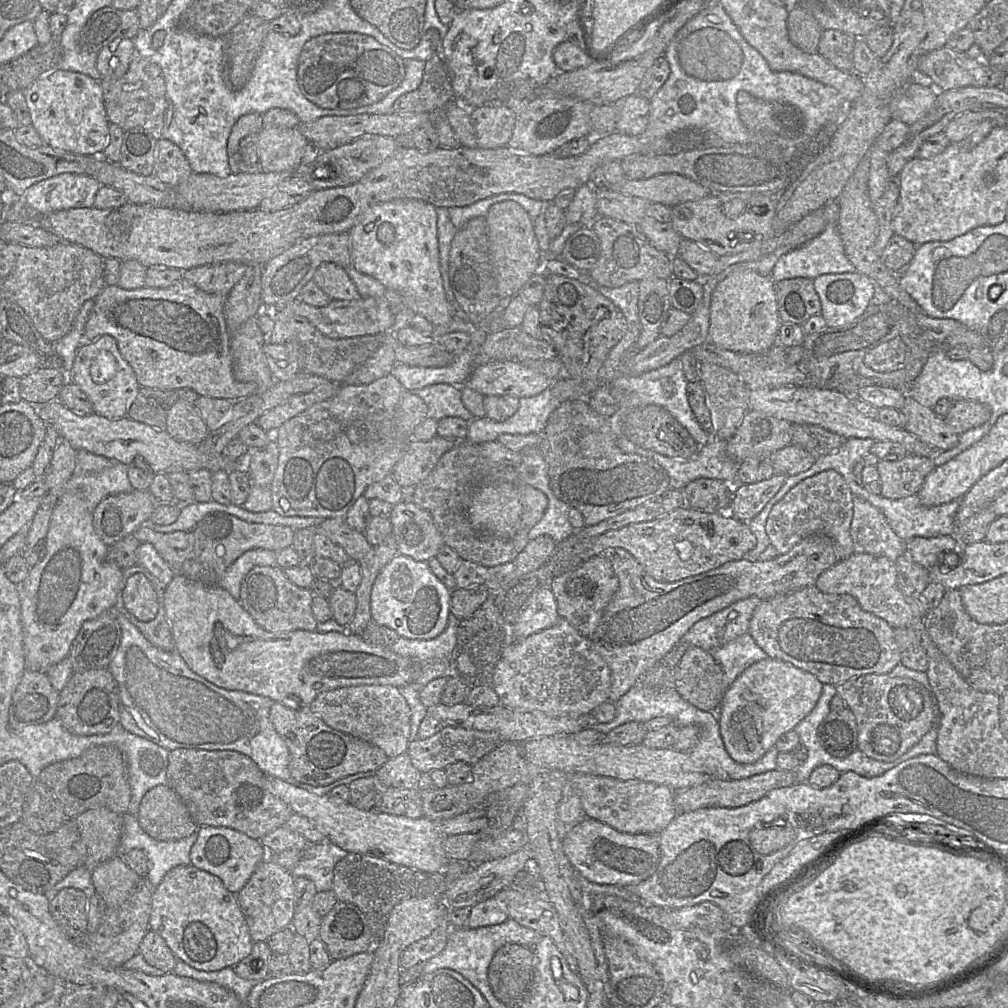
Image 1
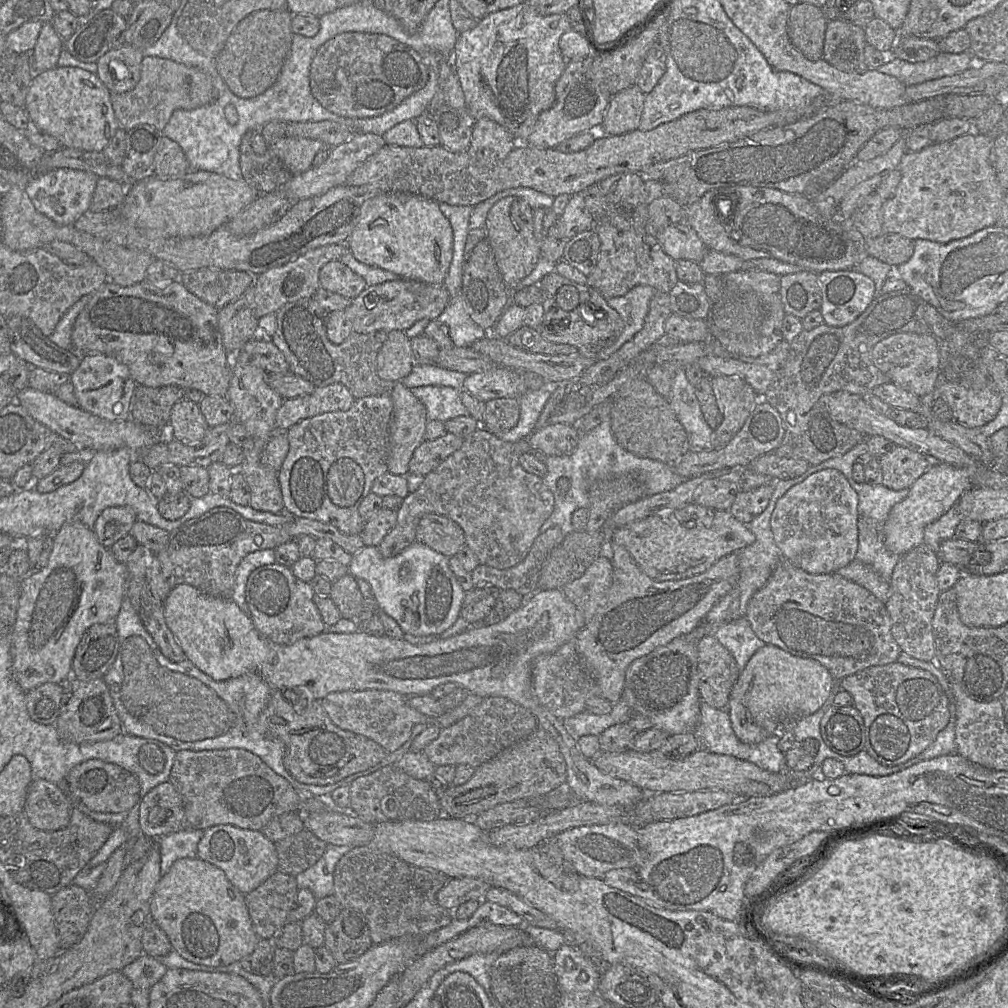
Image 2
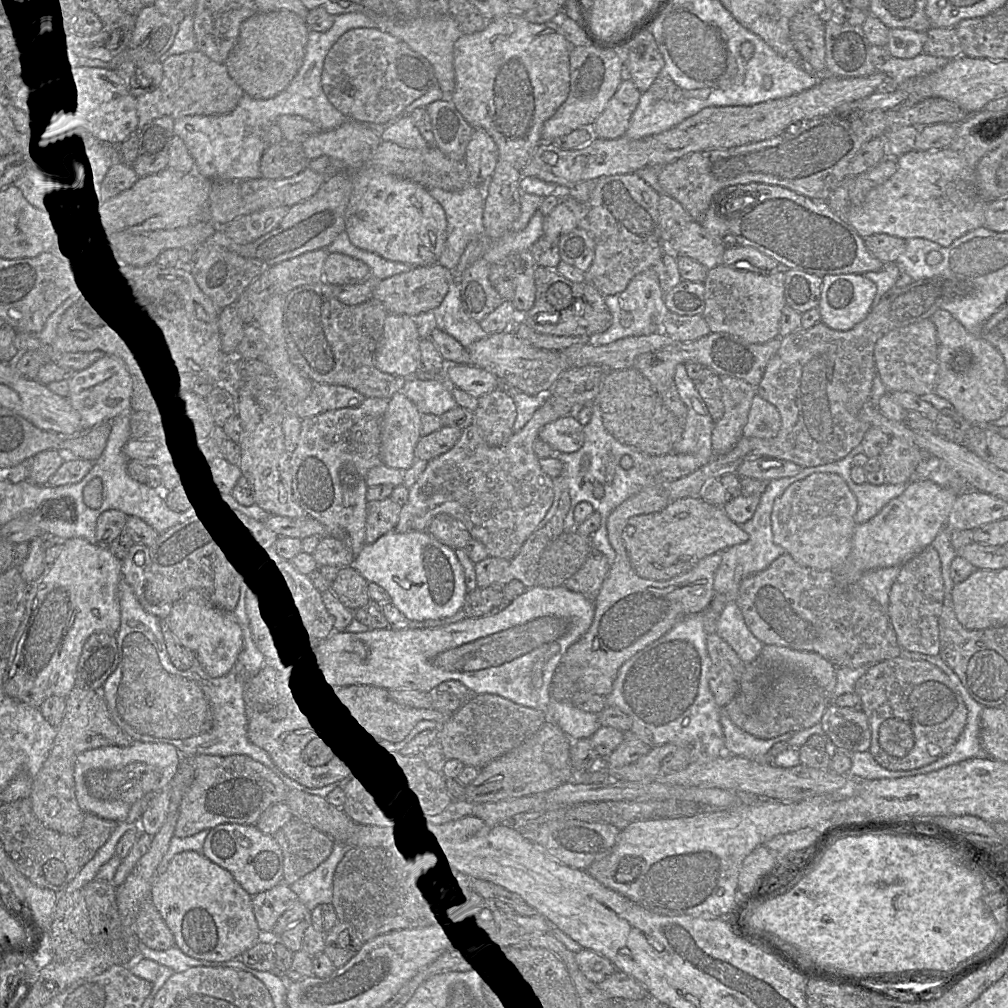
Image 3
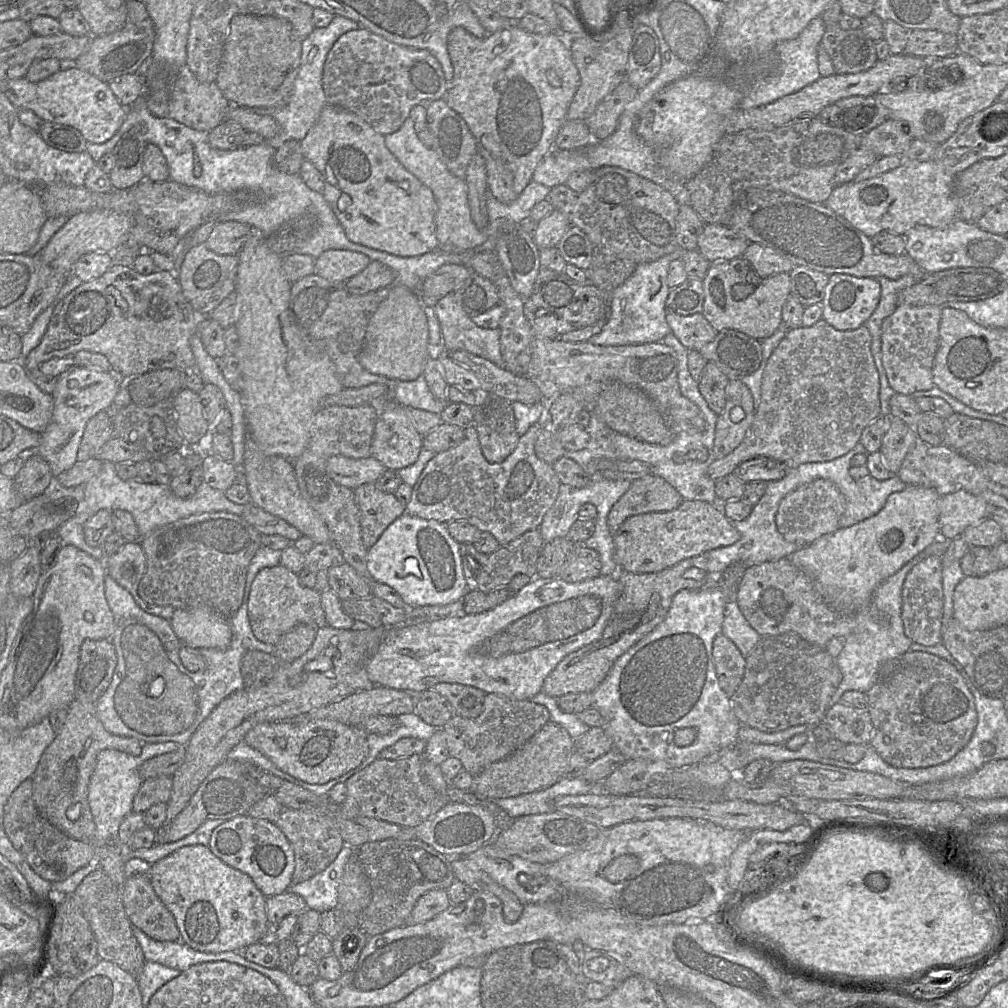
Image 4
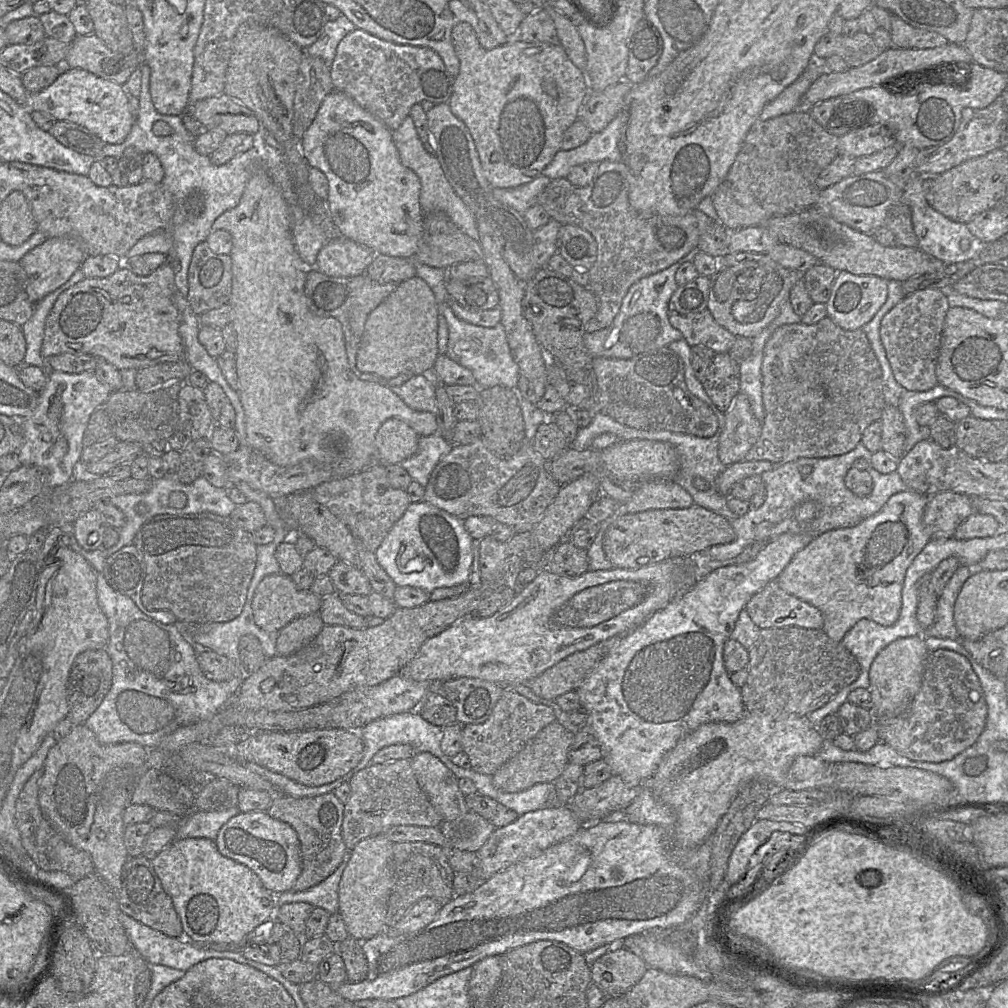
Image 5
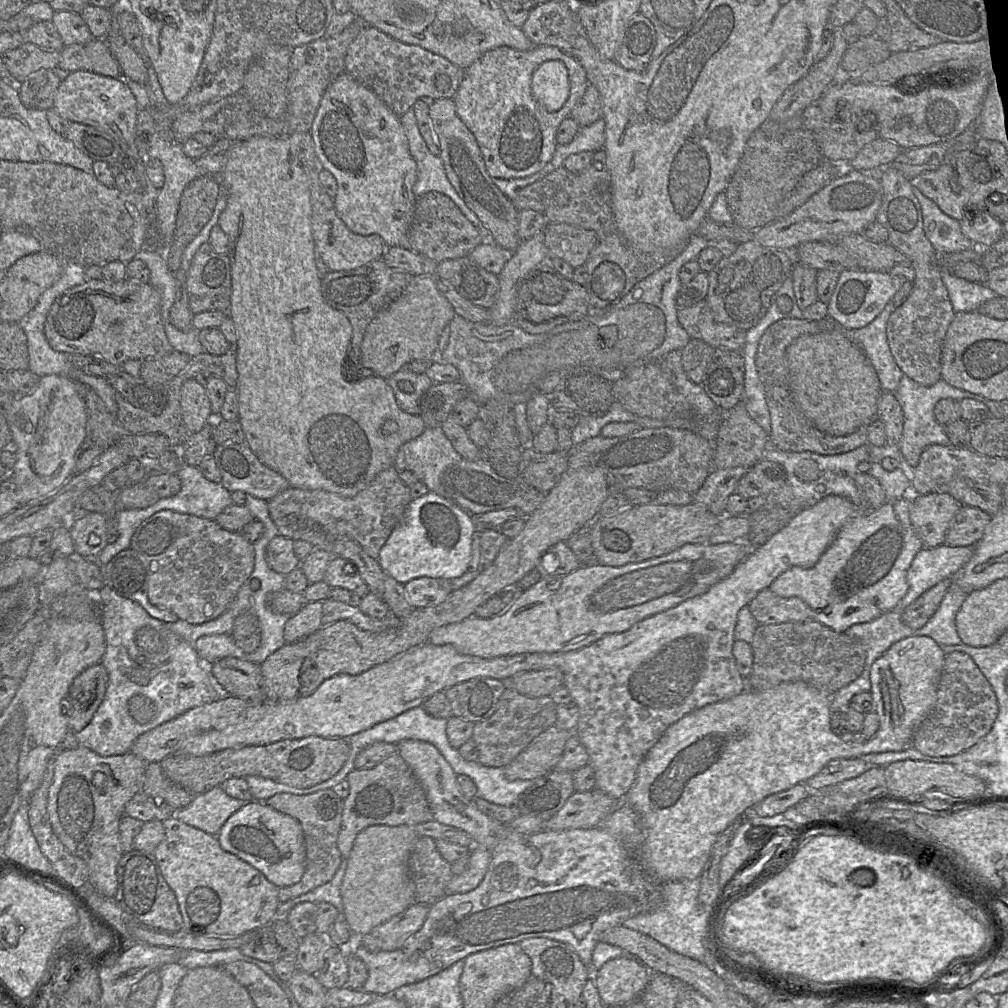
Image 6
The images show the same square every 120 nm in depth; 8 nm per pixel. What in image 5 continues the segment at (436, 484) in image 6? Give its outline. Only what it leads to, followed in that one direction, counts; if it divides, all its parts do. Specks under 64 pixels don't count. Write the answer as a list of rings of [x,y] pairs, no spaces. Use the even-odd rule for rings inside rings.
[[[439,434],[421,436],[416,452],[401,465],[412,478],[425,487],[429,476],[442,457],[453,448],[453,444]]]

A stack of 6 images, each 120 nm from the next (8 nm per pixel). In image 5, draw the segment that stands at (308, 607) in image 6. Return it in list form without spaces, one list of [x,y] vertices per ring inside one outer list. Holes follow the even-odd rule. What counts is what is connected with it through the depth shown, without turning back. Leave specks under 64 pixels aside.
[[[319,613],[294,619],[283,627],[276,639],[276,654],[289,656],[311,642],[323,627]]]

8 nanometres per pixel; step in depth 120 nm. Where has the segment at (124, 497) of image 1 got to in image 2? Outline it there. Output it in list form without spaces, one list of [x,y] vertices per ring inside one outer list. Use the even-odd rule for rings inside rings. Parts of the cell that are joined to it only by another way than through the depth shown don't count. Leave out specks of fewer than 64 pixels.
[[[107,507],[96,519],[93,531],[99,543],[110,548],[119,539],[129,534],[136,520],[136,514],[130,507]]]

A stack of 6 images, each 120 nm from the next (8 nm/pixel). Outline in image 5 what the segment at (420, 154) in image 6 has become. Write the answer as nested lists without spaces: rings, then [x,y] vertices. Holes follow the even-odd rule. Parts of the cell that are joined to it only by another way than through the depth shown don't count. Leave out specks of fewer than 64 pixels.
[[[406,116],[401,125],[396,130],[392,131],[392,139],[398,151],[401,163],[414,171],[420,180],[420,205],[423,214],[425,215],[433,211],[442,211],[463,233],[479,241],[477,221],[474,215],[453,190],[444,175],[437,157],[424,149],[411,116]]]

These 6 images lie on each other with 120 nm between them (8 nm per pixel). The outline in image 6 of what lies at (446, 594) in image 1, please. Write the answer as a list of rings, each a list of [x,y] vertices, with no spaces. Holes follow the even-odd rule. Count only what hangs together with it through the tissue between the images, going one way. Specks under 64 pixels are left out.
[[[429,491],[427,494],[410,501],[401,520],[381,547],[377,560],[387,575],[392,576],[403,585],[419,577],[457,578],[467,571],[471,558],[471,540],[474,531],[473,516],[445,497]]]

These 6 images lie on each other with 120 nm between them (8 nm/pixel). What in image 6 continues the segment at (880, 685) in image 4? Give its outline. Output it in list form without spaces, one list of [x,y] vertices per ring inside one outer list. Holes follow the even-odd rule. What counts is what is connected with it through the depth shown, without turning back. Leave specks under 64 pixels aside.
[[[963,652],[946,654],[933,710],[915,730],[911,746],[927,756],[952,756],[975,745],[992,728],[998,702],[985,676]]]

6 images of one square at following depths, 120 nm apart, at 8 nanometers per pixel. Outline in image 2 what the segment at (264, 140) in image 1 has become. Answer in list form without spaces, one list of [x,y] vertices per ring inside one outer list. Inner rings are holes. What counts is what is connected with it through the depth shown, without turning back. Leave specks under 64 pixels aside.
[[[286,136],[270,144],[269,150],[295,175],[309,170],[315,155],[326,147],[320,140]]]

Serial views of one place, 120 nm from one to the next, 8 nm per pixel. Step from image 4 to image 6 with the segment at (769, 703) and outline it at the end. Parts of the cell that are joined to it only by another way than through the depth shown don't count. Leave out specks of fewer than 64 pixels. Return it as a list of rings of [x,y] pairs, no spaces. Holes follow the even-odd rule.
[[[815,619],[759,625],[751,643],[753,669],[746,690],[763,692],[788,681],[803,681],[835,693],[857,679],[864,670],[866,649],[858,640],[838,633]]]

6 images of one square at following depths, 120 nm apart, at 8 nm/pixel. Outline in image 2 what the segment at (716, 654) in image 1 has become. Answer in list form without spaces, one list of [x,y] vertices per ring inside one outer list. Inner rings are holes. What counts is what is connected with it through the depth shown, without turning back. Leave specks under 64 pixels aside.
[[[746,617],[717,626],[713,636],[730,652],[740,671],[752,656],[766,645],[754,634]]]

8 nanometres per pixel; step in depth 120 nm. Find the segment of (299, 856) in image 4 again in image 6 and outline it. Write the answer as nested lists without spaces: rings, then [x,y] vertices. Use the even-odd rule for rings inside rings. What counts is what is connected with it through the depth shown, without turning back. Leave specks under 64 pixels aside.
[[[325,789],[308,795],[278,793],[268,798],[264,803],[298,820],[304,833],[306,851],[305,872],[298,883],[279,889],[279,902],[284,903],[297,898],[329,882],[334,877],[342,861],[337,839],[342,822],[344,800],[338,797],[333,789]]]

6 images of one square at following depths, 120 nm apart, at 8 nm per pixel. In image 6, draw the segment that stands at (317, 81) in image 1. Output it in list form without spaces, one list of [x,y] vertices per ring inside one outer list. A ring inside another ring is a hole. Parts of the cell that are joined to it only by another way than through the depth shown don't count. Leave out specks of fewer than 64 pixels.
[[[366,26],[351,42],[345,56],[345,72],[370,88],[398,117],[421,97],[450,98],[456,95],[464,69],[419,45],[393,39],[372,26]]]

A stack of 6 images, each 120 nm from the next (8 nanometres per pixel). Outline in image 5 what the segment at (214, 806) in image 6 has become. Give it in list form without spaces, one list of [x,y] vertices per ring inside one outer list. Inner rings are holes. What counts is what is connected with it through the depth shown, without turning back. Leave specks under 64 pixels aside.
[[[238,807],[214,812],[192,811],[178,819],[175,840],[207,838],[214,841],[220,828],[238,813]]]

